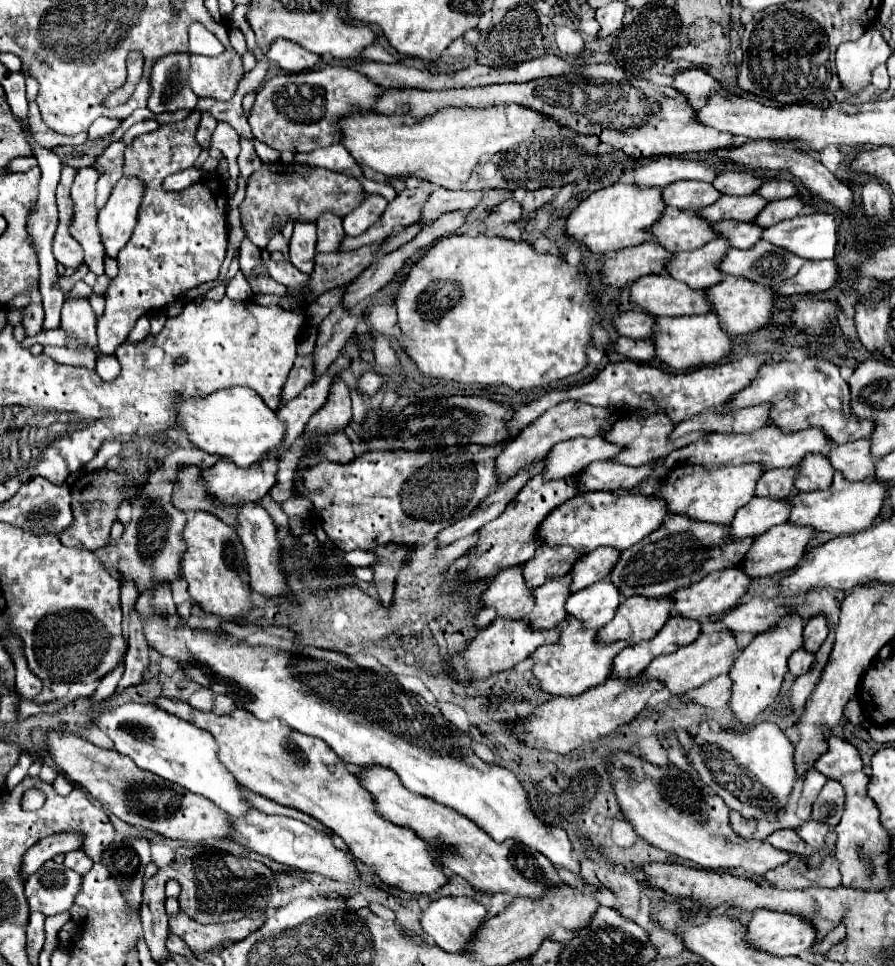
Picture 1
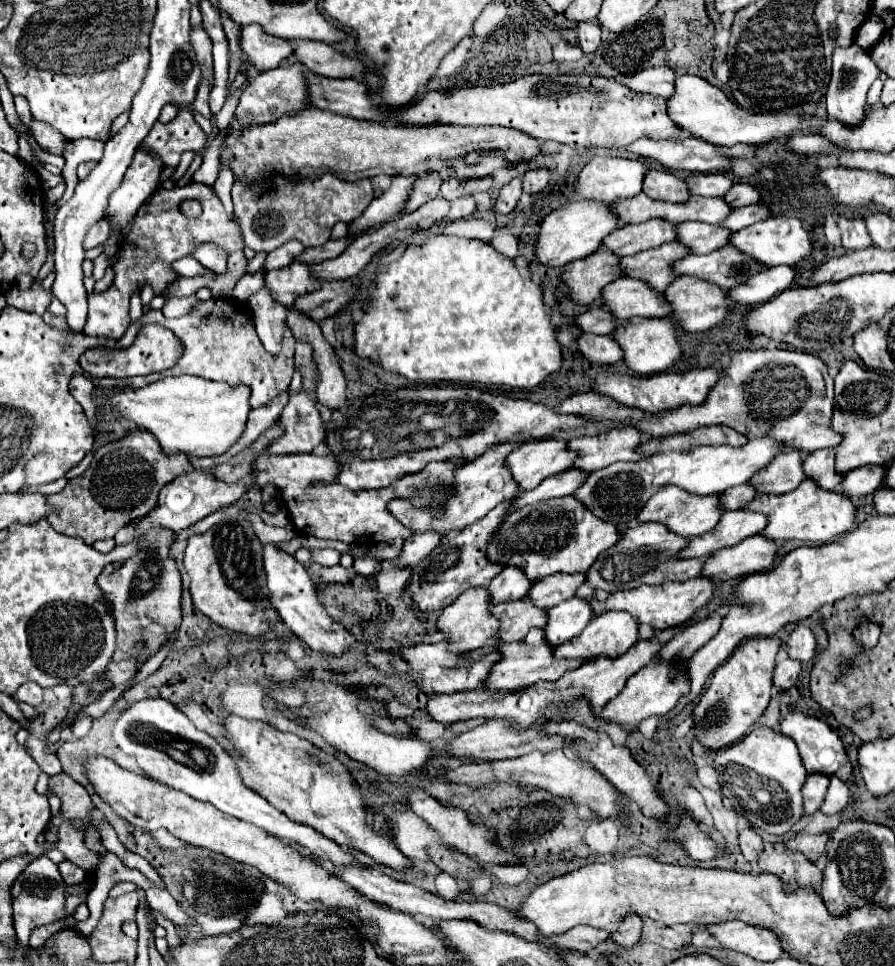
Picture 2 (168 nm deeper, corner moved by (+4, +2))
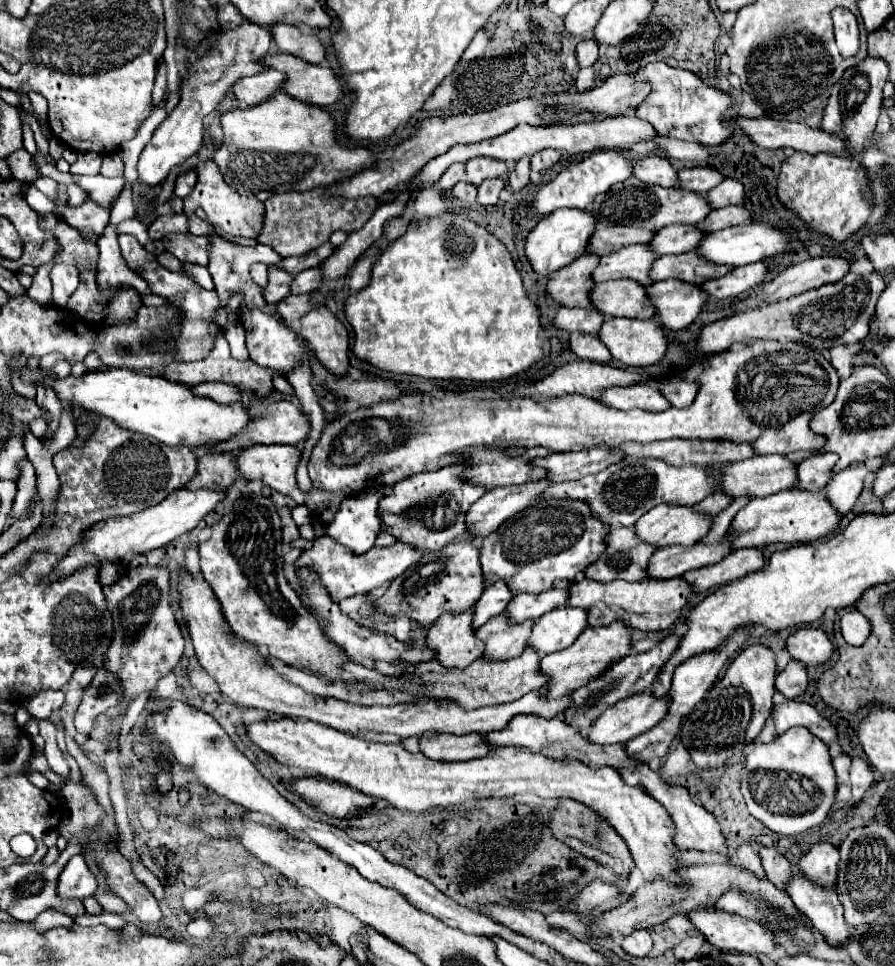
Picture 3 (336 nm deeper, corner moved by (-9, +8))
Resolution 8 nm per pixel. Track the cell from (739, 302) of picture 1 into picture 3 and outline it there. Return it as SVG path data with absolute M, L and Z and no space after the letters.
M679 279L659 281L647 287L653 305L661 317L665 329L685 329L703 311L709 293L701 285L693 285Z

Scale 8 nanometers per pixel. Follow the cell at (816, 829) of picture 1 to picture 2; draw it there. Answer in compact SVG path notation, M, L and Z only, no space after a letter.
M798 833L794 839L790 839L790 841L786 843L786 849L788 849L788 851L794 851L794 853L802 853L808 861L816 863L818 857L820 857L822 853L826 853L826 839L828 839L826 833L820 833L820 835Z

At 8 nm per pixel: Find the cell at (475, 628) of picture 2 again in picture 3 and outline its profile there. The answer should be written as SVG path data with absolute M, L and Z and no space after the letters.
M473 609L463 613L443 613L427 635L427 647L435 649L435 659L445 667L467 667L483 655L485 643L477 639L471 627Z

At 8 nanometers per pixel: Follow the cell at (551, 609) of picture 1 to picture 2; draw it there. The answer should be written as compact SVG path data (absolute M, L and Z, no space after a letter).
M518 599L510 603L500 603L492 607L494 617L500 621L500 629L496 633L498 641L506 643L522 643L532 627L546 625L546 611L538 609L530 599Z

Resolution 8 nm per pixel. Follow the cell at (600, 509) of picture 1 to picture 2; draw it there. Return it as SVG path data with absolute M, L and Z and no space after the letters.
M568 495L568 497L538 501L538 503L532 503L524 509L518 509L514 513L506 515L506 519L502 519L498 531L490 539L490 545L486 549L486 557L492 563L500 563L502 567L508 567L508 565L520 567L526 573L526 577L532 583L536 583L548 575L554 575L554 573L584 573L584 571L588 571L588 567L596 561L596 557L602 551L610 549L618 539L620 539L620 529L614 523L600 521L576 497Z

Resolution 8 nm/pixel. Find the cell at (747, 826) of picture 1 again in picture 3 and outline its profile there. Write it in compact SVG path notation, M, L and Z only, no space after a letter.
M761 847L761 861L769 881L773 881L779 889L785 889L785 881L791 873L791 863L775 847Z

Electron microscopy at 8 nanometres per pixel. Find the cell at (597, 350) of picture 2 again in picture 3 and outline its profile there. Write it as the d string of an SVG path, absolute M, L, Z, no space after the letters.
M571 333L569 347L581 359L589 359L589 361L595 361L595 363L609 363L613 359L609 349L601 343L601 339L597 335Z

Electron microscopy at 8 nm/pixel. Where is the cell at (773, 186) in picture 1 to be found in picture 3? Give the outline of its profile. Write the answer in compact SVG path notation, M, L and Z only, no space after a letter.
M727 177L721 185L711 189L711 193L707 193L707 199L711 201L713 209L727 205L741 205L745 201L745 187L741 181Z

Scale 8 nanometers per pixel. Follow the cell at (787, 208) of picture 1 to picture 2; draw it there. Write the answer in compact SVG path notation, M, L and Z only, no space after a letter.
M746 205L746 207L740 207L740 209L734 209L730 211L730 217L726 217L720 227L726 227L728 231L740 231L752 223L758 223L762 219L770 217L770 211L762 205Z

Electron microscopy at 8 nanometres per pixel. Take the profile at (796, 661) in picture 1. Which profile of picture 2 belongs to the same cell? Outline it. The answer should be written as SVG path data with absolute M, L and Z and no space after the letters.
M784 659L776 665L774 669L774 677L772 677L772 683L774 687L778 687L780 691L788 691L796 679L800 675L800 663L794 661L794 659Z

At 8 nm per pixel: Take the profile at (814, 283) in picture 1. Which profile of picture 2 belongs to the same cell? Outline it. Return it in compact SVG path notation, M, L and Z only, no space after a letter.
M786 265L768 267L766 271L760 271L758 275L752 275L746 279L746 283L740 283L738 287L732 287L728 297L740 305L756 305L772 299L776 293L790 287L794 279L794 269Z

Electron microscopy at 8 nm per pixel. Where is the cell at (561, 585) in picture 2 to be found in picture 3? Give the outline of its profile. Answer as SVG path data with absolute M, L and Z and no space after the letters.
M553 587L543 593L517 593L505 611L513 621L527 621L527 619L539 619L541 615L561 605L567 605L567 601L569 591Z

